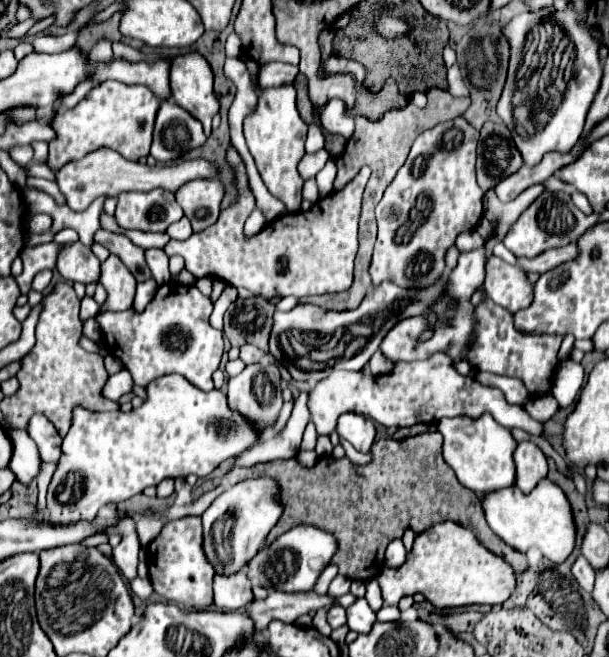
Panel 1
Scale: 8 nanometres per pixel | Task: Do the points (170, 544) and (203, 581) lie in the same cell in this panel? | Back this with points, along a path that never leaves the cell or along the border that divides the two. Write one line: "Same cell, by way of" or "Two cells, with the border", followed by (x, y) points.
Same cell, by way of (181, 545), (190, 566), (199, 576)

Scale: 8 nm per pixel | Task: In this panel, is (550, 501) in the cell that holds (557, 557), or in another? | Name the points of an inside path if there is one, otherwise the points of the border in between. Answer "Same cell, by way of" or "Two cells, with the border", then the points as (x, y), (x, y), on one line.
Same cell, by way of (542, 528)

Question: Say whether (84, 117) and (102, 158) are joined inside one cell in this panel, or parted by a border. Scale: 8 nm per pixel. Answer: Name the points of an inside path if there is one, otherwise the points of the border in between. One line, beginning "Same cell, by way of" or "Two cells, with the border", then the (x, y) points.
Two cells, with the border (53, 170), (60, 169), (71, 161), (82, 159), (85, 155), (101, 147), (110, 147), (118, 151), (123, 157), (131, 161), (138, 161)

